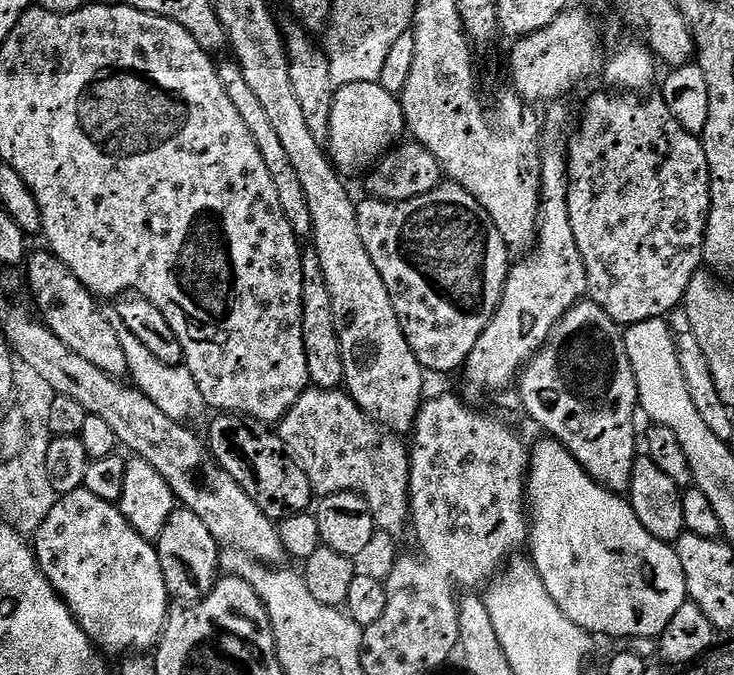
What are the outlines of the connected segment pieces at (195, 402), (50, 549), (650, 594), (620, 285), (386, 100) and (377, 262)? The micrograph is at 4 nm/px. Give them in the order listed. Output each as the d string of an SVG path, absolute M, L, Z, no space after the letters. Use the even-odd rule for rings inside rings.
M110 302L105 303L102 306L102 314L105 315L106 321L113 327L114 332L118 334L118 340L126 355L129 379L140 392L146 394L172 420L188 422L191 421L190 418L192 416L198 415L202 410L205 411L206 405L196 379L184 364L168 364L157 358L138 339L138 336L128 329L124 318L120 315L117 305Z
M85 487L59 497L55 520L56 540L35 549L36 561L84 633L105 653L155 649L170 611L155 543L138 534L113 501L98 498Z
M551 438L543 439L530 448L526 500L530 505L530 559L546 590L562 614L589 634L621 638L659 637L670 618L674 618L678 606L686 603L685 593L660 592L660 564L646 553L632 552L625 560L620 560L616 553L616 535L645 535L644 527L636 521L631 503L623 495L609 492L604 485L597 484L564 445Z
M612 90L596 92L584 104L584 117L580 120L580 129L572 140L572 149L567 149L568 168L568 213L570 226L574 230L574 242L582 254L588 279L588 296L609 318L621 326L658 320L667 317L675 308L681 307L684 295L690 286L690 278L701 271L704 264L704 231L708 225L708 211L712 205L712 175L708 169L706 150L699 135L688 132L670 114L666 102L659 95L645 98L640 94L617 94Z
M358 82L341 85L333 95L330 134L328 135L328 153L336 170L343 175L350 174L356 170L367 171L372 164L389 151L394 141L406 130L406 119L404 120L404 110L395 93L381 88L378 82Z
M442 182L440 185L426 194L415 196L409 200L378 200L375 198L361 199L356 205L356 217L358 218L358 234L362 234L362 246L366 246L366 254L370 254L370 262L382 274L382 282L390 294L390 302L394 306L394 314L398 314L398 322L406 334L406 342L410 342L410 350L414 350L414 358L418 358L420 365L429 373L452 372L463 369L464 363L468 361L470 350L474 350L474 342L482 338L482 330L492 321L492 315L496 307L500 305L500 298L504 283L508 277L510 267L510 253L502 234L494 226L490 214L478 206L478 202L462 186L451 182Z

